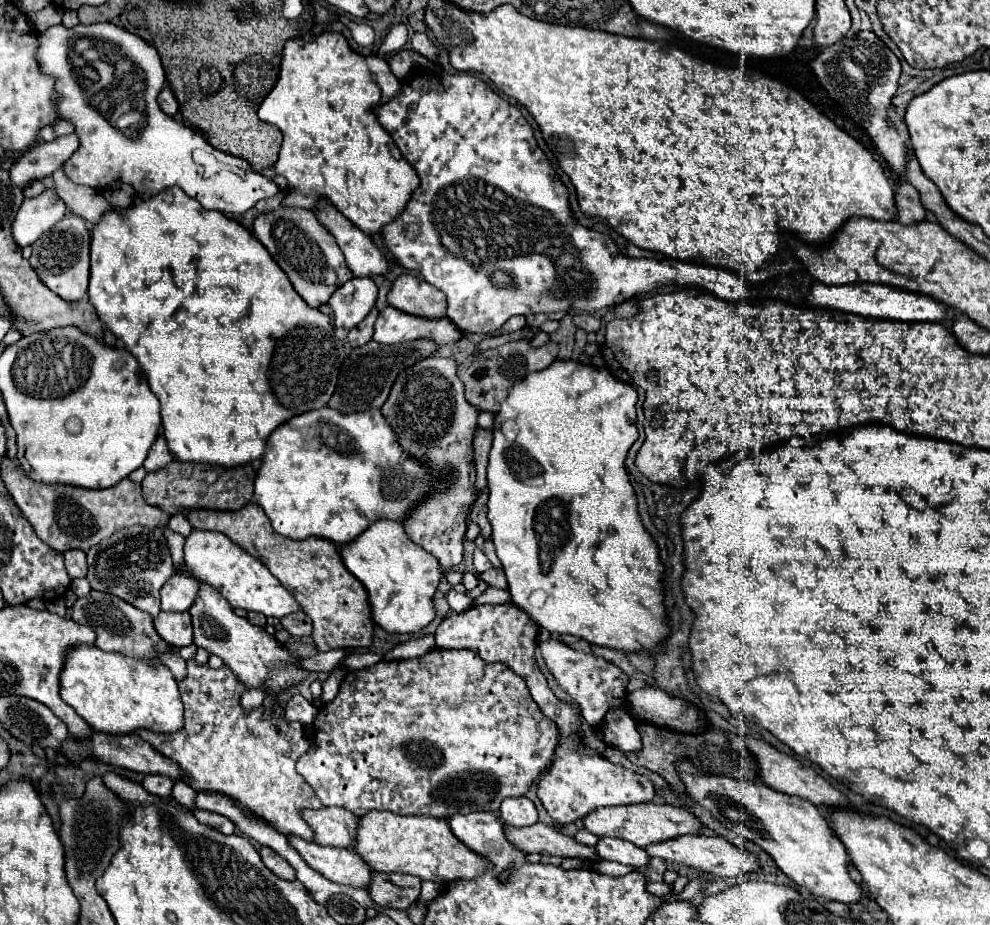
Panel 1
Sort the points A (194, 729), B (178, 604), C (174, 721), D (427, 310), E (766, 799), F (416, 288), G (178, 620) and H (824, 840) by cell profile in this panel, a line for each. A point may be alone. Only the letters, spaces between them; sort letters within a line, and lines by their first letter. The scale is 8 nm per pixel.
A
B
C
D F
E H
G

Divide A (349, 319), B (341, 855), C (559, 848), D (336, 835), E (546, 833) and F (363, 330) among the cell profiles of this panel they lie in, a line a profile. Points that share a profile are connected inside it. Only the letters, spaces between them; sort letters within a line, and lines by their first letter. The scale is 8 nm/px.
A
B
C E
D
F

